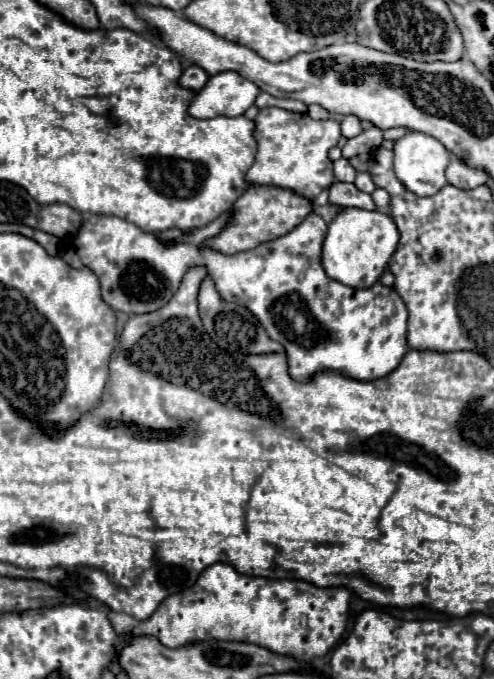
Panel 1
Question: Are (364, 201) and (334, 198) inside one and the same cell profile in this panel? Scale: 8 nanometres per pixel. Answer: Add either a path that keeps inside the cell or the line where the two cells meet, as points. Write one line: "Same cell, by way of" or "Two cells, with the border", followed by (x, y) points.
Same cell, by way of (349, 201)

